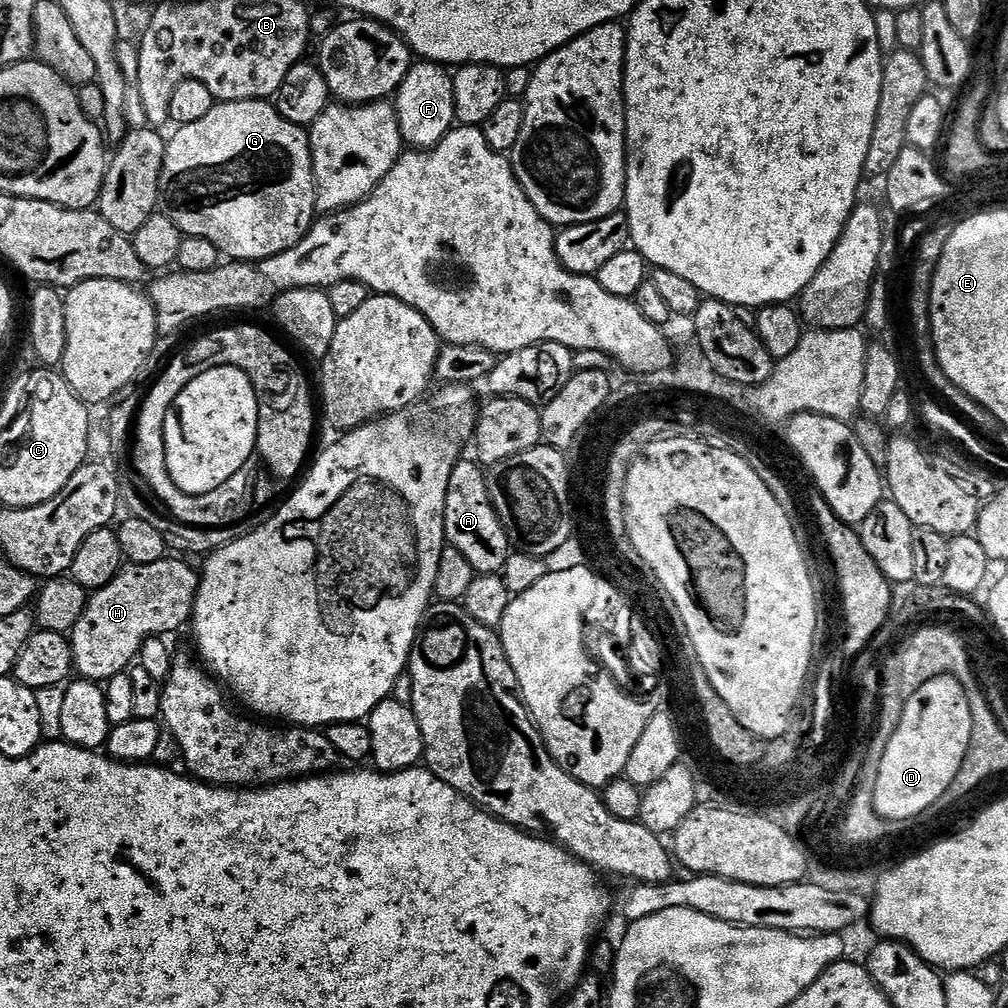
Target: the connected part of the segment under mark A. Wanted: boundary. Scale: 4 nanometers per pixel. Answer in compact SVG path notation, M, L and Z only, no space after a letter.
M464 458L452 467L450 486L446 490L444 538L463 554L476 574L496 574L501 571L510 551L508 535L492 505L489 477L475 459Z

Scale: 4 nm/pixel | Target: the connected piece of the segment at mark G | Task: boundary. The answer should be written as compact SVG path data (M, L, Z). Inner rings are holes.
M226 100L218 102L210 110L210 114L206 114L206 118L200 119L199 122L181 124L175 131L172 140L170 136L164 150L164 161L160 171L159 203L162 205L163 215L168 216L170 222L174 222L174 226L178 226L178 230L184 236L197 236L214 242L214 246L218 246L220 253L227 257L229 261L255 262L290 250L312 229L312 225L318 216L316 179L312 173L312 141L309 133L303 127L287 121L279 113L275 103L268 100Z

